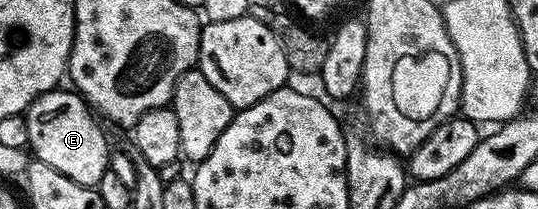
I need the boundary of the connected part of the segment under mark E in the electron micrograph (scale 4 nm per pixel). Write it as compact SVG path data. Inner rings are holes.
M56 87L49 93L41 94L25 110L30 152L34 160L49 163L49 167L61 171L61 175L82 185L98 186L101 175L109 171L107 137L103 134L103 129L99 126L100 118L93 112L91 105L78 92L63 88Z

